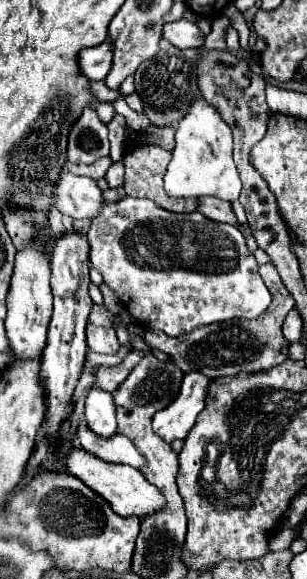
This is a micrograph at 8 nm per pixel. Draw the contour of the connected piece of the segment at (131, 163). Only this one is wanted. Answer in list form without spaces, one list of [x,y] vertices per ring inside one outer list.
[[[160,147],[128,149],[124,155],[124,161],[126,161],[124,189],[130,197],[150,199],[166,211],[190,213],[196,209],[196,199],[170,197],[166,195],[162,187],[166,165],[170,162],[171,157],[172,153]]]

